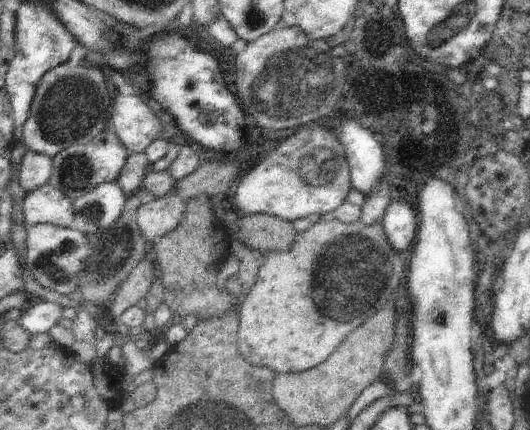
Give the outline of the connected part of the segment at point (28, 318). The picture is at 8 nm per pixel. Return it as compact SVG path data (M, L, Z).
M44 300L23 311L21 318L16 321L29 334L47 333L52 326L59 322L62 312L63 307L58 303Z

